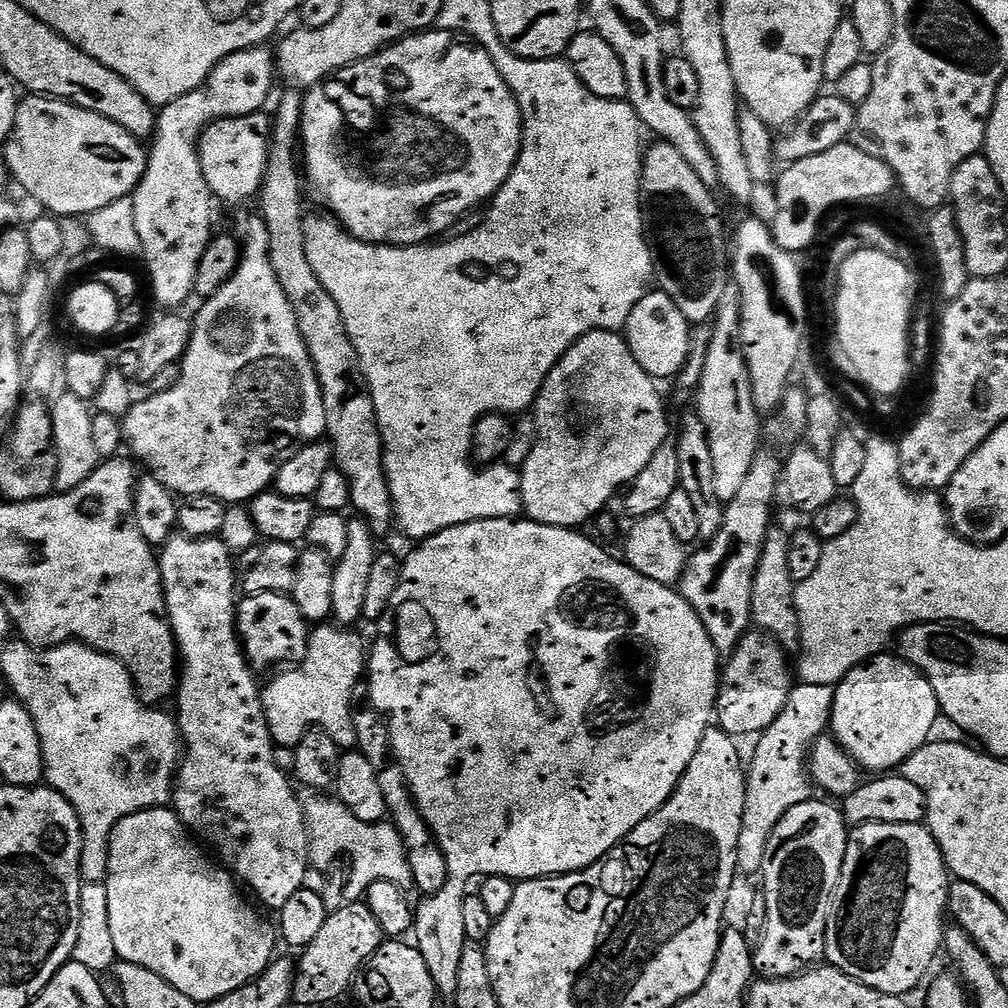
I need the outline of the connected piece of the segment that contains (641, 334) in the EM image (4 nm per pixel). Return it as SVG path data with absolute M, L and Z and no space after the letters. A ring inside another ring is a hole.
M650 290L630 312L624 337L635 360L655 380L677 377L689 356L692 325L679 310L678 304L665 292Z

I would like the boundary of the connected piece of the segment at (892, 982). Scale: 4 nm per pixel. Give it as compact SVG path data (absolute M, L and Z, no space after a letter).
M924 824L853 827L842 881L848 897L827 963L882 994L907 997L923 982L944 943L950 873L940 847Z

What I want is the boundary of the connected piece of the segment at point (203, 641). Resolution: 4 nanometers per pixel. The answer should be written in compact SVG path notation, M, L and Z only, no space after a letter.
M174 534L162 546L159 553L160 573L164 583L164 597L168 607L168 618L172 625L172 635L176 637L176 647L178 649L178 691L175 693L174 701L180 707L180 716L178 715L178 727L182 737L182 759L180 767L174 781L174 811L180 817L185 828L191 830L205 845L213 844L216 852L221 856L223 867L232 873L237 881L249 884L256 891L256 896L268 908L279 910L298 894L300 888L305 887L304 880L310 873L310 861L308 858L308 845L310 843L310 833L308 823L304 820L304 808L300 805L300 798L289 773L276 765L276 748L272 742L272 731L268 729L268 719L264 713L264 697L262 695L261 685L256 685L253 669L248 663L248 658L244 654L240 643L238 629L236 626L236 613L238 611L238 572L232 565L234 560L233 553L228 551L227 546L219 540L195 540L183 534Z

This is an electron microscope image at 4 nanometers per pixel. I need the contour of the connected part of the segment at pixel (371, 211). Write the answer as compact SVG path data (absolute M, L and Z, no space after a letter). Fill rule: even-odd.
M425 30L419 34L413 34L404 37L402 40L396 41L394 44L389 44L387 48L381 48L376 55L360 60L356 64L346 66L341 72L338 73L338 78L329 78L322 84L317 84L314 88L307 89L304 97L304 109L302 110L302 122L300 123L300 144L302 145L302 164L306 169L306 176L312 179L314 187L320 191L322 199L328 203L328 208L333 217L342 225L345 232L350 233L352 236L356 236L360 240L365 240L367 244L423 244L425 242L435 241L437 238L443 237L447 233L448 229L454 226L454 224L463 217L465 214L471 213L471 208L476 208L487 205L495 196L496 192L506 182L506 178L510 178L510 174L514 170L516 165L516 159L520 153L520 139L522 138L522 130L524 129L524 122L520 118L520 107L518 102L514 98L514 94L510 90L510 86L506 86L506 82L502 78L502 74L498 74L498 66L494 66L494 62L490 58L490 54L486 49L473 46L471 43L465 42L463 39L454 38L453 33L441 32L439 30Z

